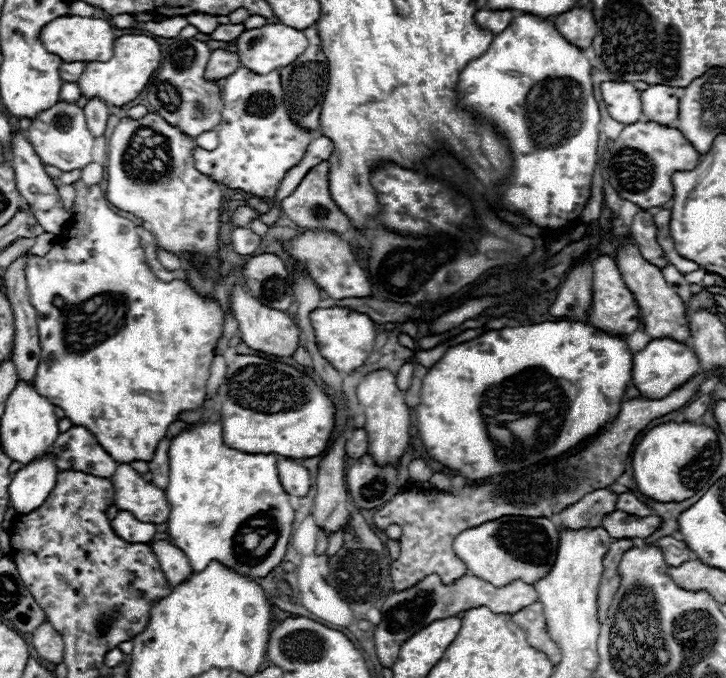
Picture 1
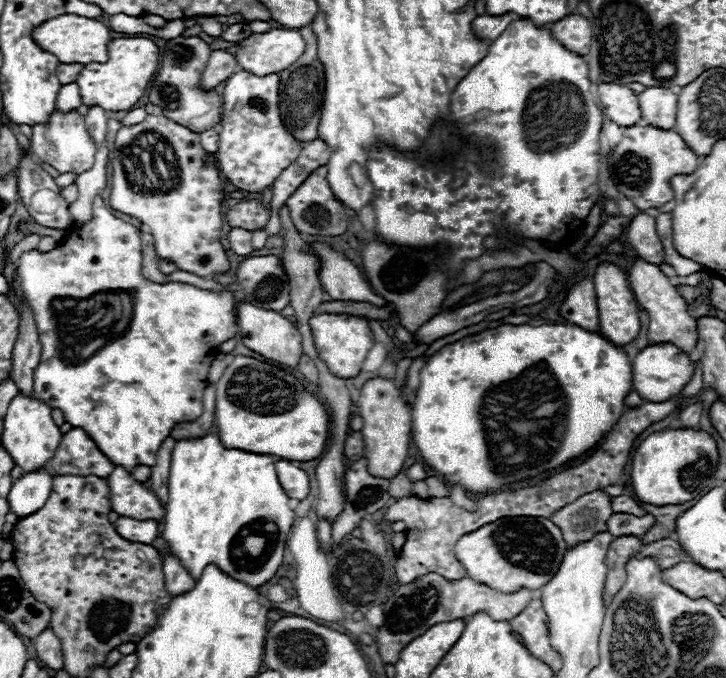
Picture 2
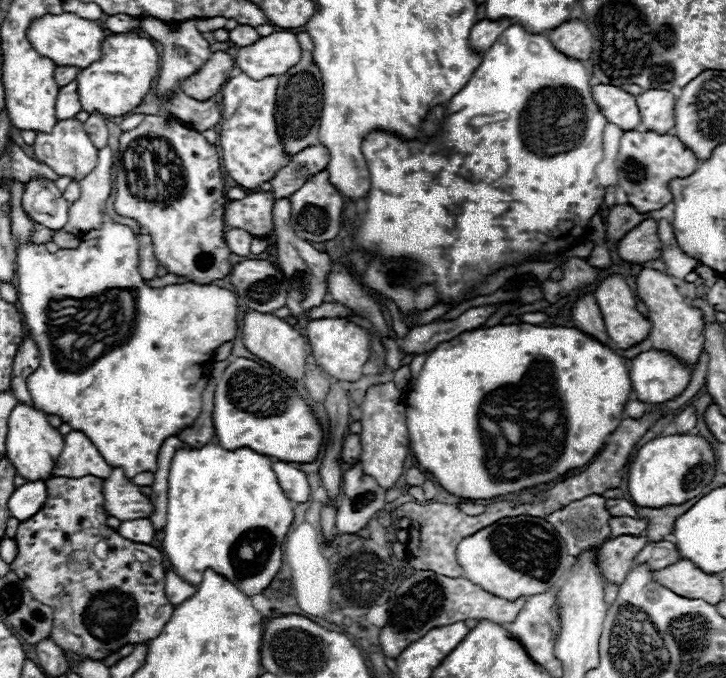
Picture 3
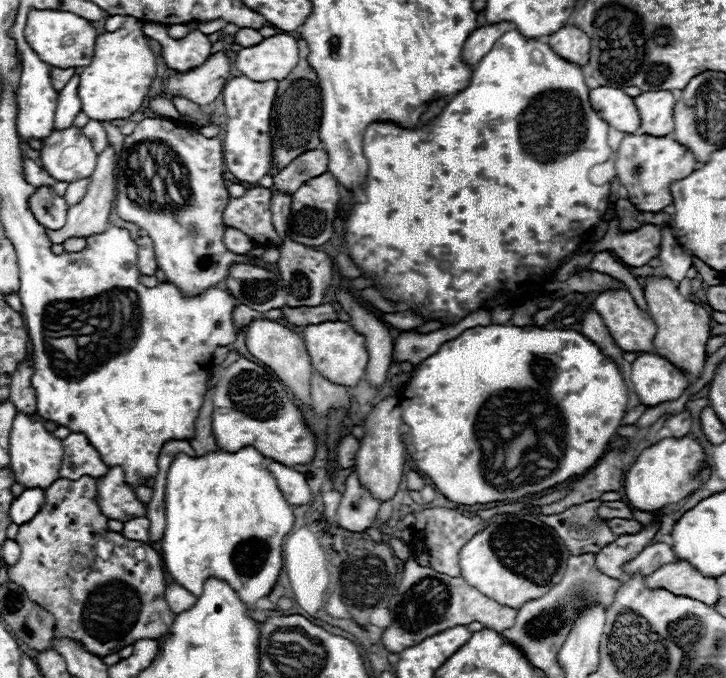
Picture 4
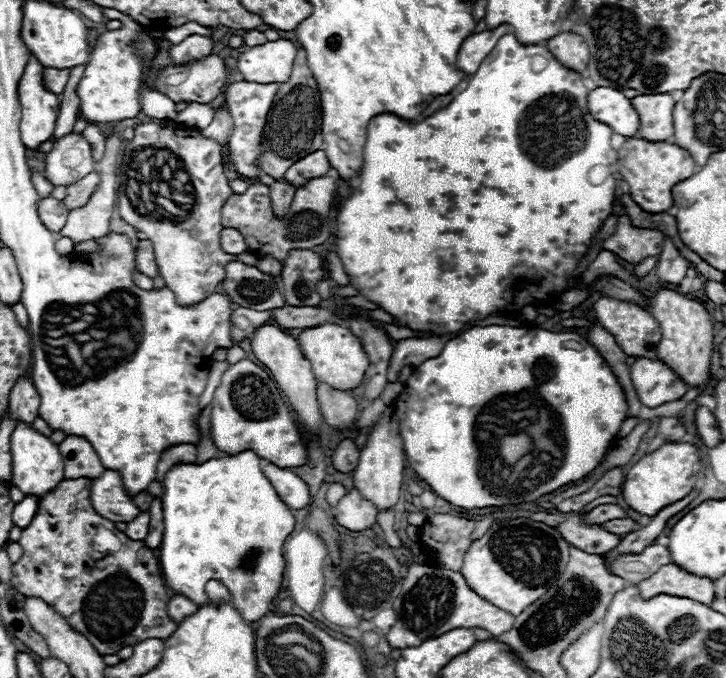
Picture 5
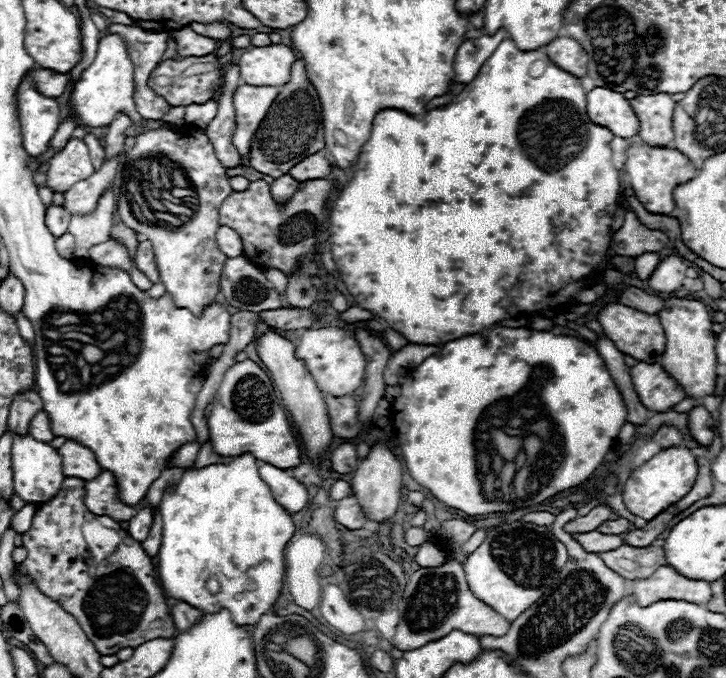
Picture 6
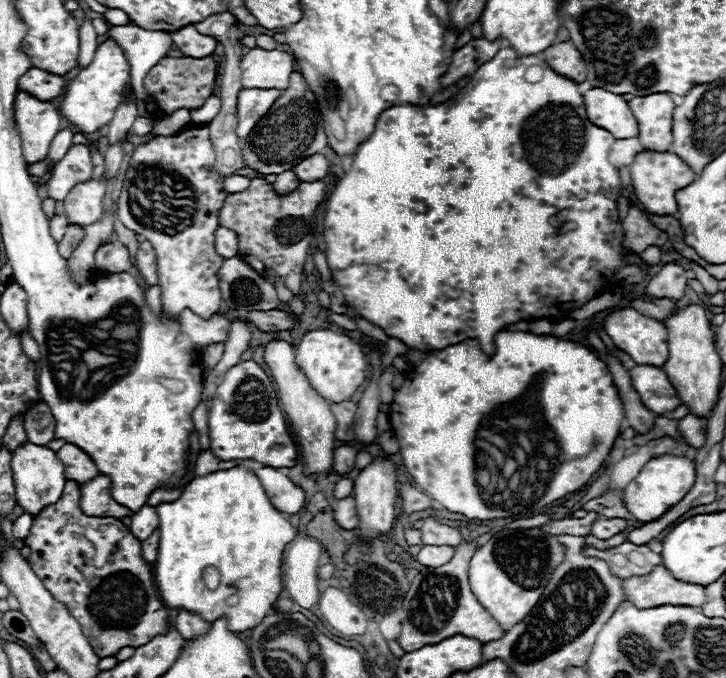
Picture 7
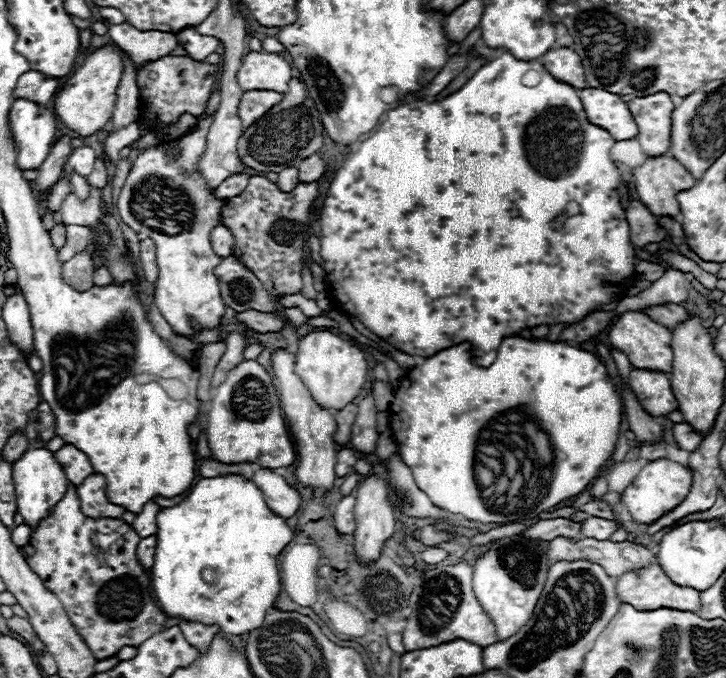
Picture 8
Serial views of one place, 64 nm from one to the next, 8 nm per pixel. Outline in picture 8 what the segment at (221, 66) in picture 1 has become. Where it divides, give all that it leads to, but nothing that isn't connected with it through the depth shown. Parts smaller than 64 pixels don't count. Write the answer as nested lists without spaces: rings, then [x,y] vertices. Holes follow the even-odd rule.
[[[164,56],[156,62],[150,62],[138,72],[138,88],[142,98],[142,118],[150,124],[166,126],[174,122],[182,112],[200,116],[210,94],[218,84],[218,68],[208,62],[192,60],[190,56]]]

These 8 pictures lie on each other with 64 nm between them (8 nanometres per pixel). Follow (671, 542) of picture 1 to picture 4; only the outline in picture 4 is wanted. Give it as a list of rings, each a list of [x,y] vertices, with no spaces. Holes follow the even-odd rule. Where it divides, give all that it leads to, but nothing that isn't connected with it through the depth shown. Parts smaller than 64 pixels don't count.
[[[656,542],[656,544],[648,544],[634,560],[630,560],[626,564],[626,572],[628,574],[642,572],[644,576],[650,576],[650,572],[656,572],[658,568],[662,568],[664,564],[672,564],[674,560],[678,558],[674,556],[672,546],[664,542]]]

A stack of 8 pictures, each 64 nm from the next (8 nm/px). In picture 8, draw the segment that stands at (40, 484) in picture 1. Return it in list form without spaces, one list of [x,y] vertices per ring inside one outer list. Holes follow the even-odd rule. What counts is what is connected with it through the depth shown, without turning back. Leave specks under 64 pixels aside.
[[[20,524],[20,526],[12,528],[12,540],[14,540],[14,544],[18,548],[26,546],[28,540],[30,540],[30,528],[28,528],[28,524]]]

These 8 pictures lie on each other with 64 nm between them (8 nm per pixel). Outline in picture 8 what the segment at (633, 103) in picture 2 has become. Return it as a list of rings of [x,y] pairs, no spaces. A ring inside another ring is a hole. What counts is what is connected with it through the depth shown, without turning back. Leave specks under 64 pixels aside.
[[[584,88],[578,96],[586,108],[588,120],[600,128],[606,128],[614,140],[630,140],[638,136],[638,126],[628,110],[628,104],[622,102],[618,94],[602,88]]]

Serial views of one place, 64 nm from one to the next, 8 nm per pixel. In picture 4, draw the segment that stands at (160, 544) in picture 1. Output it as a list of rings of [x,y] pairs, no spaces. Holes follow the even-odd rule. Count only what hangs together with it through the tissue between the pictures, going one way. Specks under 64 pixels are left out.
[[[172,580],[166,584],[166,602],[170,604],[170,610],[174,614],[180,614],[182,610],[190,608],[196,602],[196,596]]]

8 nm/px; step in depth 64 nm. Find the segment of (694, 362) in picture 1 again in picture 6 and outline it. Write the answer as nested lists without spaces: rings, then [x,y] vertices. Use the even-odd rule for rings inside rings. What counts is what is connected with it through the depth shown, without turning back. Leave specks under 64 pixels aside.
[[[638,362],[630,368],[630,376],[640,402],[648,410],[664,412],[686,396],[682,386],[660,364]]]

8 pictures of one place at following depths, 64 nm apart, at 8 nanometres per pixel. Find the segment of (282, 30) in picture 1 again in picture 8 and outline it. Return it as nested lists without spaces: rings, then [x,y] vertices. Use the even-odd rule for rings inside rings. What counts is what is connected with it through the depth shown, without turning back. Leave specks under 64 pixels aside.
[[[248,52],[242,58],[238,72],[238,84],[244,92],[248,90],[276,90],[286,92],[294,70],[288,60],[274,52]]]

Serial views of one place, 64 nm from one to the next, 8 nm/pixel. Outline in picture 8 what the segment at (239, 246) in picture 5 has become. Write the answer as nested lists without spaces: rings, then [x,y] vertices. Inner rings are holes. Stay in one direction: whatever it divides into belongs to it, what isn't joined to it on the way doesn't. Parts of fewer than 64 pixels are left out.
[[[220,224],[218,228],[214,228],[212,234],[210,234],[210,238],[212,238],[212,248],[214,248],[214,252],[216,252],[218,256],[222,256],[222,258],[232,256],[234,236],[232,236],[232,232],[230,232],[226,226]]]

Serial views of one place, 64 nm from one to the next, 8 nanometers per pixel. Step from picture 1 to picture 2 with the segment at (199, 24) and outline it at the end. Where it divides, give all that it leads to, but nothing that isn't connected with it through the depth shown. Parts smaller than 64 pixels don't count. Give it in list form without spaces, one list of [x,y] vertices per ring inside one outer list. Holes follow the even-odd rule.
[[[196,16],[194,20],[196,20],[196,24],[202,26],[202,32],[206,32],[208,36],[214,36],[214,38],[220,36],[222,24],[216,18],[212,18],[212,16]]]

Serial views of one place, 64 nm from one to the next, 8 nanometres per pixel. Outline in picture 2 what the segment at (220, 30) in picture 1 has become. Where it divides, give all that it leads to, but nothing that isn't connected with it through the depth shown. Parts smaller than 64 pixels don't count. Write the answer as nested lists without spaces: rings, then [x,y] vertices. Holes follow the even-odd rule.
[[[242,22],[242,24],[234,24],[234,26],[228,26],[228,28],[224,28],[224,32],[222,32],[222,40],[228,40],[228,42],[238,42],[238,40],[244,40],[246,36],[250,36],[250,26],[246,24],[246,22]]]

